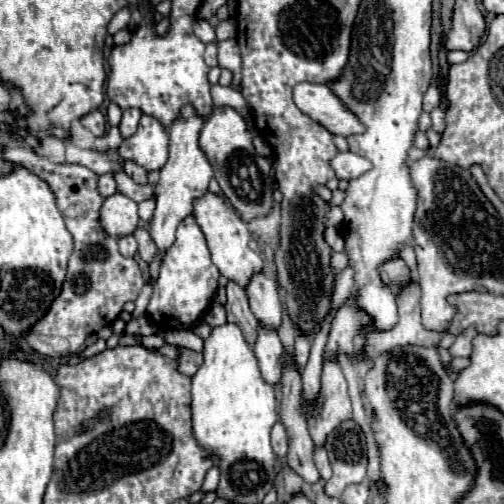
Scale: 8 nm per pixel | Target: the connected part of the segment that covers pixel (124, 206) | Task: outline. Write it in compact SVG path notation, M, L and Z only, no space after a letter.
M117 192L109 198L105 198L105 202L101 206L101 218L99 220L101 220L103 230L113 238L133 234L139 226L137 202L125 194Z

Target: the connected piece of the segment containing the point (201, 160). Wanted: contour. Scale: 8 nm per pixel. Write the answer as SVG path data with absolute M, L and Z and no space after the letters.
M185 104L179 116L175 118L175 122L169 126L169 138L171 138L169 160L161 168L161 178L155 186L157 208L149 224L149 234L161 252L165 252L173 244L179 222L193 212L193 200L207 192L209 180L213 178L213 168L205 152L201 152L201 146L199 146L199 134L201 134L203 124L205 124L205 118L199 116L191 104Z

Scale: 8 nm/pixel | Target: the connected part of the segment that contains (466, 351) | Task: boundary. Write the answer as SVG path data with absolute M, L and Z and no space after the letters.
M467 328L465 332L461 332L457 338L455 338L455 342L453 342L453 346L449 348L449 352L451 352L451 356L465 356L465 358L469 358L471 356L471 352L473 352L473 338L477 336L477 330L475 328Z

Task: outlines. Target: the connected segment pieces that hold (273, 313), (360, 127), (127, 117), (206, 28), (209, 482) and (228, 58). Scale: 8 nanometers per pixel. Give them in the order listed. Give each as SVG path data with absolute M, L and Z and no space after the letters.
M255 272L245 290L251 312L255 314L259 324L277 328L281 324L281 302L275 278L269 272Z
M301 82L293 90L293 100L299 110L323 124L331 134L347 138L365 132L365 124L361 124L359 116L349 112L349 108L345 108L345 104L333 96L333 90L327 84Z
M127 108L127 110L123 110L123 118L121 118L121 124L119 124L119 132L121 132L123 138L129 138L129 136L135 134L141 114L143 112L139 108Z
M195 20L193 30L195 30L195 36L197 36L201 42L205 42L205 44L215 40L215 30L213 30L213 26L209 26L207 20Z
M213 466L207 476L205 476L205 482L203 482L203 492L211 492L211 490L217 490L217 484L219 484L219 468Z
M237 40L219 42L219 68L233 72L231 88L241 88L241 52Z

